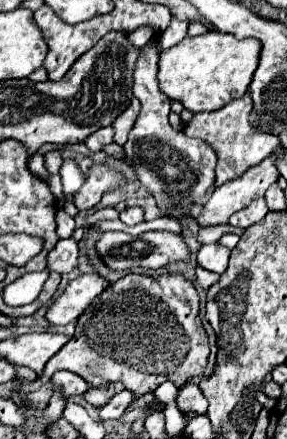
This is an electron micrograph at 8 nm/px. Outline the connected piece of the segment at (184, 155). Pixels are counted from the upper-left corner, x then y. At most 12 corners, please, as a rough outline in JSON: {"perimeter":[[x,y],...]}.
{"perimeter":[[159,41],[139,55],[141,113],[123,149],[161,213],[187,227],[217,153],[175,131]]}

